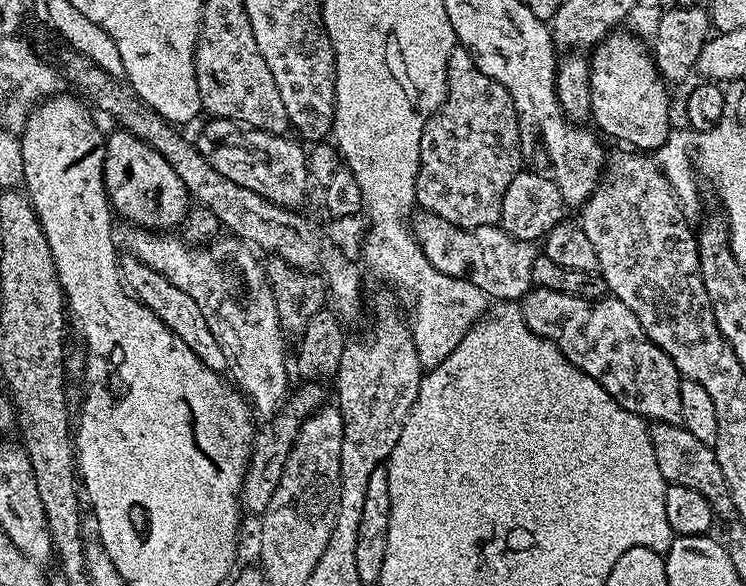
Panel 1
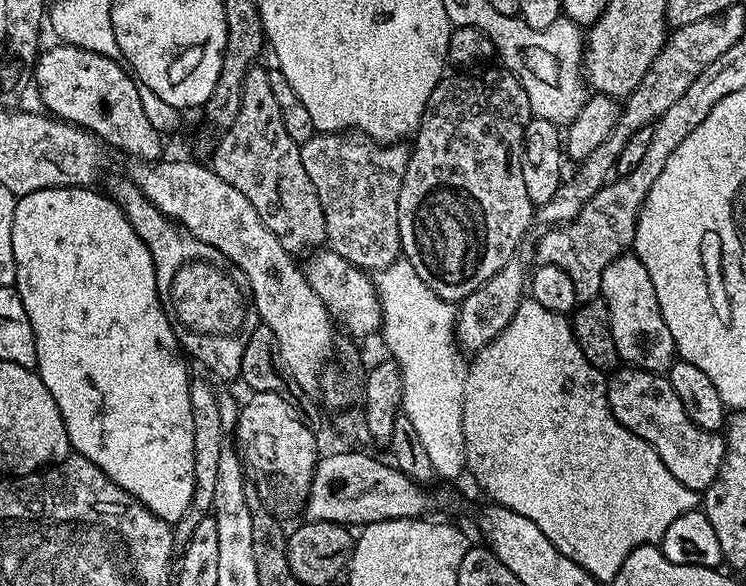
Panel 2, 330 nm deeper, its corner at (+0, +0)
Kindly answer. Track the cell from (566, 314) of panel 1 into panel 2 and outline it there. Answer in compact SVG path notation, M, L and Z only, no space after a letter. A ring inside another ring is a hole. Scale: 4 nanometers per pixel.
M624 366L613 371L606 383L614 418L618 418L618 422L626 426L626 430L638 434L638 438L646 441L656 451L658 458L662 458L666 470L670 470L670 474L674 474L674 478L678 478L682 486L692 492L703 493L705 488L714 483L724 464L726 441L720 432L707 432L690 422L667 375Z

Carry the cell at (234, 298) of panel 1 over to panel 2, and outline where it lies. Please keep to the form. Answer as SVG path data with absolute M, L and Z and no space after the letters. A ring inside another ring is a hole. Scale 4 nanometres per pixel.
M124 176L114 177L106 187L106 192L124 211L138 238L146 242L150 258L154 258L158 298L179 347L189 357L192 355L194 359L201 360L214 375L235 381L240 375L246 342L256 329L258 317L233 264L214 246L191 236L175 220L163 216L154 202L142 194L135 180Z

